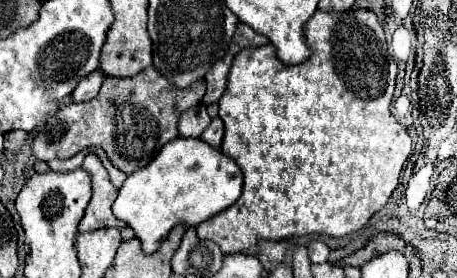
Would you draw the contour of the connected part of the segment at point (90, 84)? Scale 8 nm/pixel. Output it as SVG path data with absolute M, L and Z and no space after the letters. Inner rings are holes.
M96 69L94 73L90 73L90 77L84 77L78 83L78 89L74 89L72 101L78 103L78 101L90 101L90 99L94 99L98 95L104 79L106 79L106 75L100 69Z

